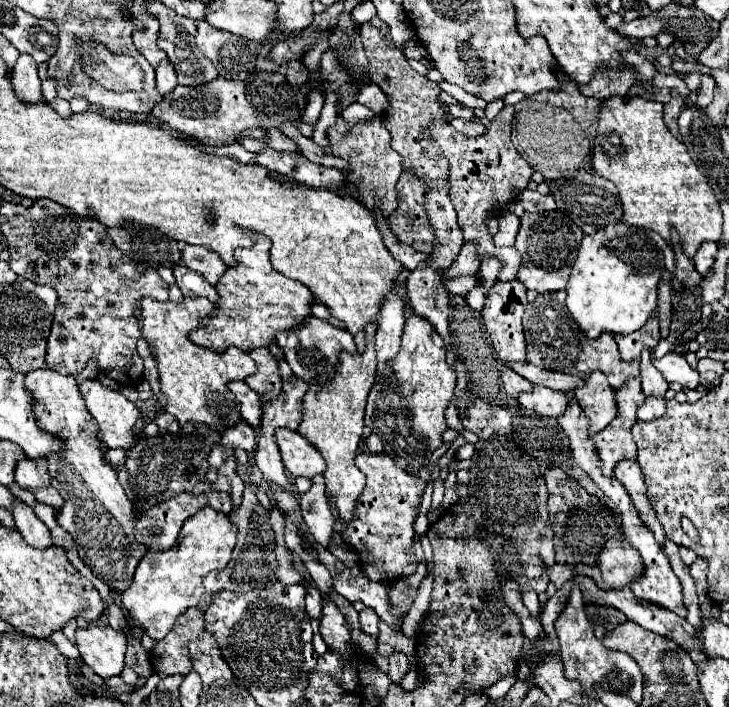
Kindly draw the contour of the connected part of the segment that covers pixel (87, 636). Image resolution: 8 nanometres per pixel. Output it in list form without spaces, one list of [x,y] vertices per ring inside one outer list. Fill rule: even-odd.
[[[90,624],[88,628],[78,628],[76,646],[84,662],[100,678],[112,678],[122,674],[126,666],[126,636],[116,632],[112,626]]]

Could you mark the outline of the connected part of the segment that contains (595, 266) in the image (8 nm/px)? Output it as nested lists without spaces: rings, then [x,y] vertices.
[[[612,222],[584,236],[566,284],[566,306],[588,338],[598,338],[602,332],[630,334],[644,326],[656,310],[656,286],[664,268],[662,256],[646,230],[624,222]]]

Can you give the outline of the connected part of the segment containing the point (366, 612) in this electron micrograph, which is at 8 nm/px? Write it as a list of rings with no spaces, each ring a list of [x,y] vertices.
[[[364,608],[360,612],[360,628],[372,636],[378,634],[378,614],[372,610],[372,608]]]

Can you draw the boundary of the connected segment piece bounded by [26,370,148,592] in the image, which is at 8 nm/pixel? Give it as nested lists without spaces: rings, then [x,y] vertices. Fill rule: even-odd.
[[[36,370],[26,374],[26,390],[32,396],[36,424],[42,432],[62,440],[62,452],[48,454],[48,474],[52,486],[64,498],[58,524],[72,534],[78,544],[80,560],[92,574],[104,580],[110,588],[126,590],[132,584],[134,570],[148,552],[134,538],[134,506],[118,482],[116,472],[102,462],[100,440],[96,438],[96,424],[84,408],[74,376],[62,376],[56,370]]]

